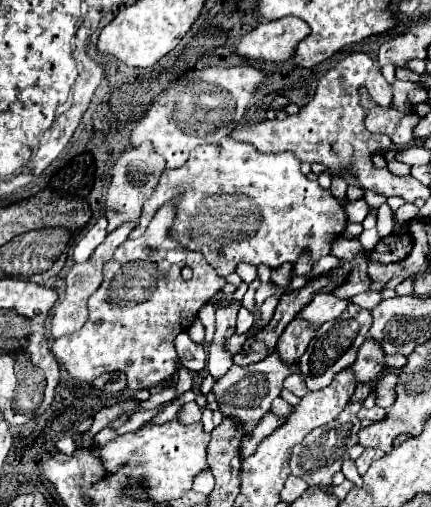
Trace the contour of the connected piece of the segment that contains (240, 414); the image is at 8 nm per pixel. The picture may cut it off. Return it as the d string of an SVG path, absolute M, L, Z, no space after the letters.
M278 352L268 354L268 358L264 358L262 362L256 362L254 366L232 366L224 378L220 378L214 384L214 394L216 400L220 402L220 412L224 416L236 416L242 422L242 430L244 434L252 434L252 430L258 426L258 422L270 412L270 404L272 400L280 394L282 390L282 382L288 374L296 374L300 372L300 362L292 362L286 364Z

